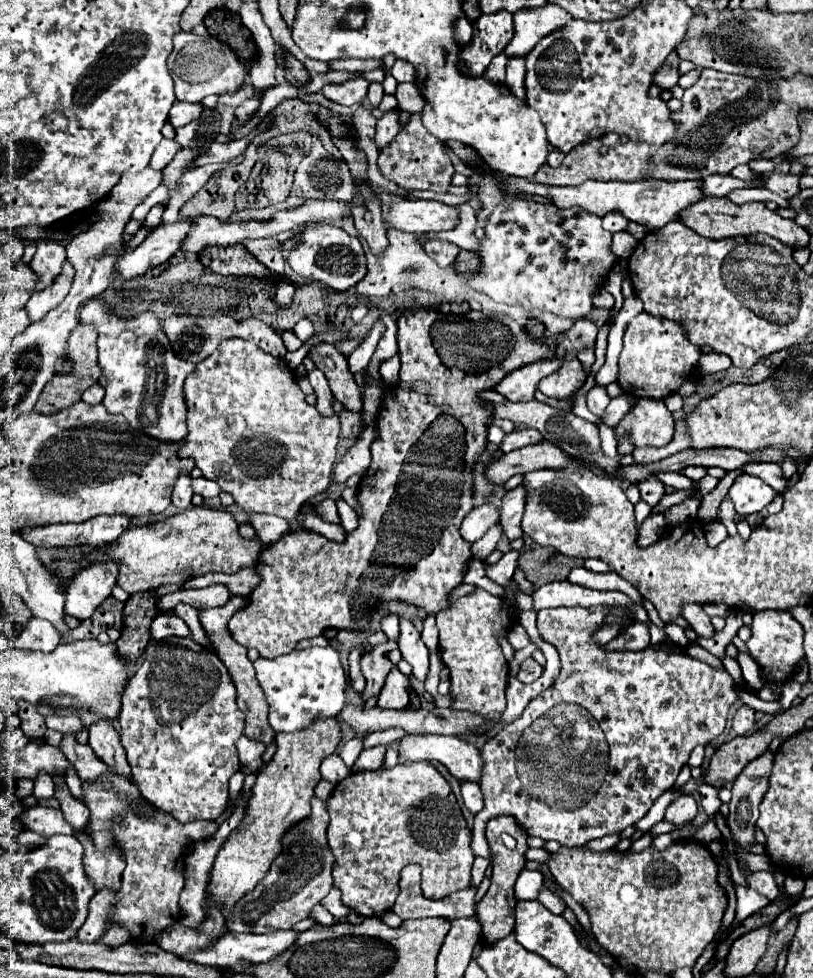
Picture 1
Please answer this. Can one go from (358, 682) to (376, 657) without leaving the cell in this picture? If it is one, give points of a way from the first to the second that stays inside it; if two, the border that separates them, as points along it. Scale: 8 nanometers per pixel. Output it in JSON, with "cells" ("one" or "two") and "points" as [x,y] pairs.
{"cells":"two","points":[[360,695],[360,693],[365,689],[366,686],[366,680],[365,676],[363,676],[360,661],[363,657],[364,651],[367,650],[367,646]]}

